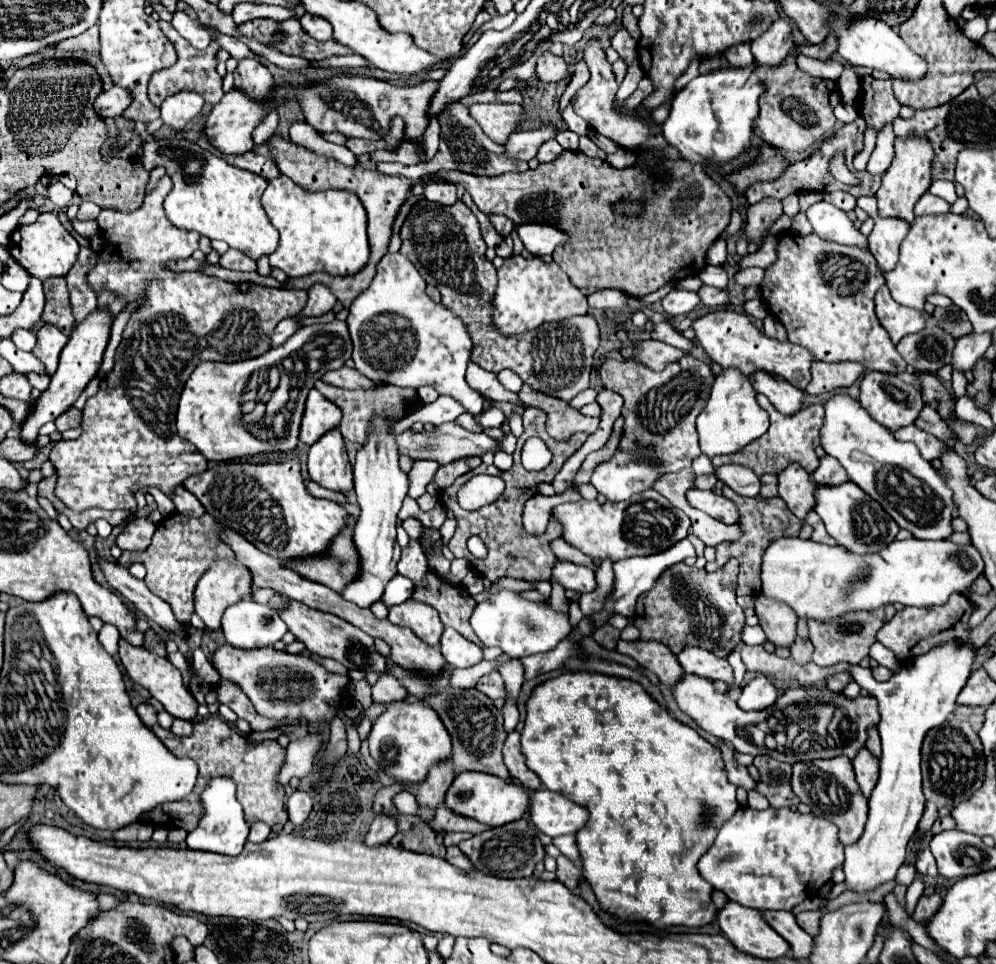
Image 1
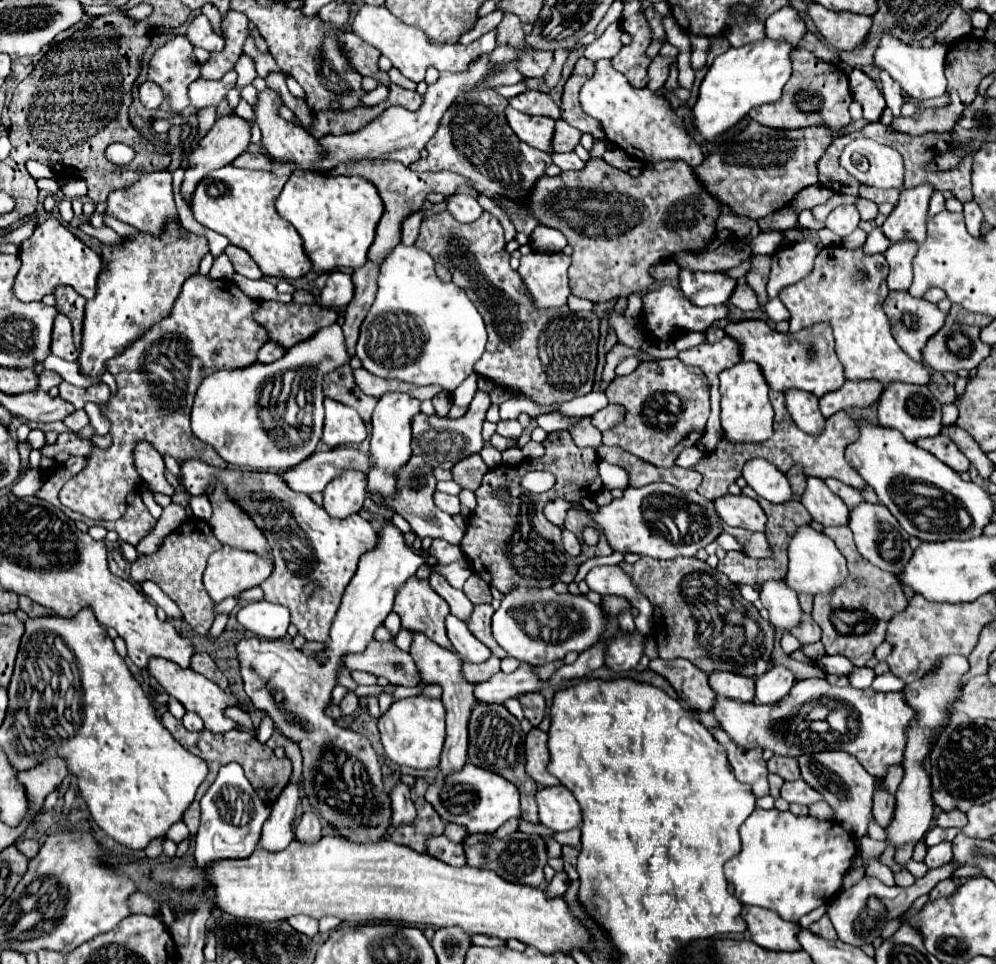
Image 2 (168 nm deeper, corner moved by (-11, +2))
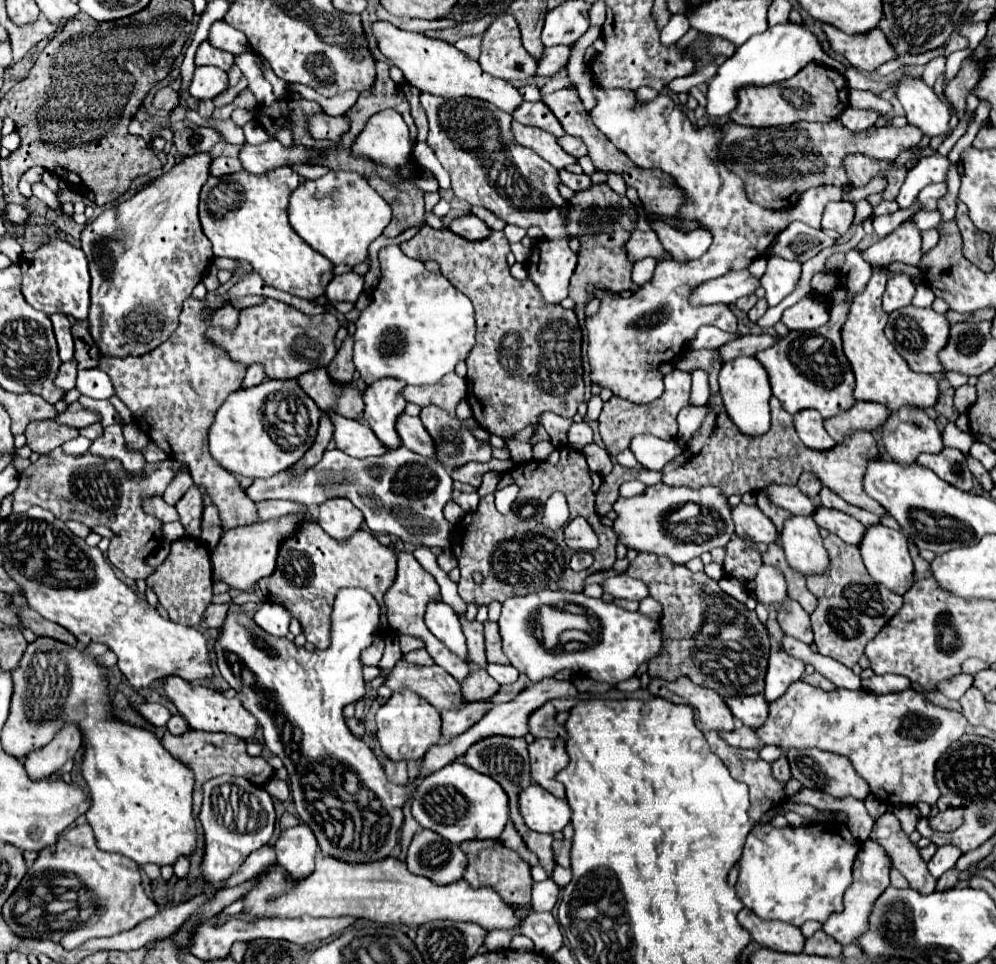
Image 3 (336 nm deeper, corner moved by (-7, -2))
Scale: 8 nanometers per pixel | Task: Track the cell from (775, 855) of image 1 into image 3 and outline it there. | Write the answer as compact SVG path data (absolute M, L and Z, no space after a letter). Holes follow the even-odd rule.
M815 822L801 828L755 826L747 836L743 856L727 878L743 904L757 916L801 926L807 920L825 922L831 914L843 910L843 894L851 886L853 862L859 842L845 834L841 822Z

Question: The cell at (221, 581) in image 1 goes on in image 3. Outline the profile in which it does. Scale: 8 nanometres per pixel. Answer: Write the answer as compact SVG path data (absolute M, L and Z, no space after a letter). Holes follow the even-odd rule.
M309 512L301 514L287 514L283 518L273 518L267 522L255 522L249 526L239 526L233 530L227 530L219 542L219 546L211 552L211 564L213 564L213 576L221 578L233 588L247 590L253 584L257 584L261 578L271 576L277 564L277 552L283 542L283 538L291 538L297 534L303 520L313 520Z

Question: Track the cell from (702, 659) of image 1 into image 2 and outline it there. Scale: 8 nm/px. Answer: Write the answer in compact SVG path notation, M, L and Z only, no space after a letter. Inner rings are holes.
M713 670L709 674L709 686L715 690L717 696L733 698L739 702L751 702L755 698L755 680L743 678L741 674Z

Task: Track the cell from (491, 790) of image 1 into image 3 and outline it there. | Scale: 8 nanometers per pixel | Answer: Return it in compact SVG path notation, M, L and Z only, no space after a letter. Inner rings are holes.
M451 762L439 772L423 778L415 790L411 814L421 828L433 830L453 844L461 844L475 838L499 838L509 820L509 800L493 778L471 770L463 762Z

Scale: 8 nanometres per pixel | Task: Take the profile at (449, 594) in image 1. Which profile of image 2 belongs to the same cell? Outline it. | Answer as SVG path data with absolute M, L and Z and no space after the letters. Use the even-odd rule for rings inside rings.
M491 604L473 606L473 612L471 612L469 620L467 620L467 626L473 632L473 636L479 638L497 658L505 658L507 652L491 636L491 616L493 616L493 606Z

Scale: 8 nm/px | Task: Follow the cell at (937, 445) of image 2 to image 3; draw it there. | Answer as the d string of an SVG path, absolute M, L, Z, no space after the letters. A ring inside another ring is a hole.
M943 448L943 452L939 454L921 454L917 464L929 468L951 486L965 492L973 492L973 474L969 472L963 452L955 448Z

